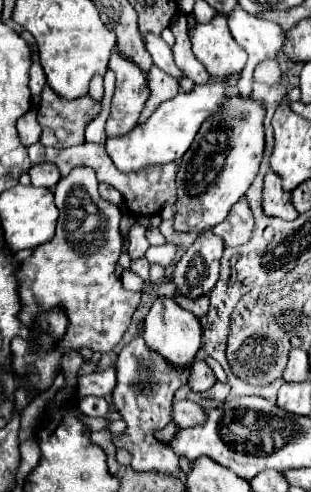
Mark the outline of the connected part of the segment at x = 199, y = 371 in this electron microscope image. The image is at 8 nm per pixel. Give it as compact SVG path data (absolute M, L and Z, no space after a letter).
M196 361L190 367L190 375L188 375L188 385L194 393L198 391L206 391L216 383L216 377L212 373L212 369L204 363L204 361Z

